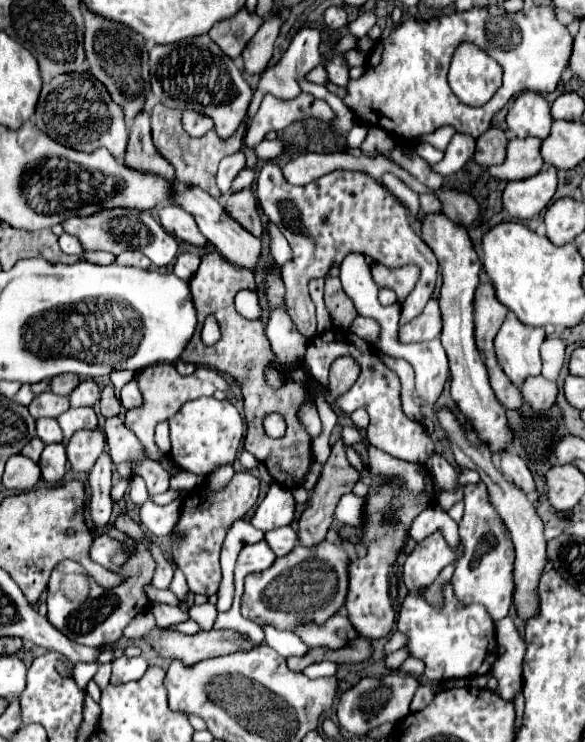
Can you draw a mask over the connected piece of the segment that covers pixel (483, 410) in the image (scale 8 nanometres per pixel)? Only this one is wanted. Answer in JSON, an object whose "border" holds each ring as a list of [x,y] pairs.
{"border":[[[442,213],[440,215],[424,215],[422,217],[422,239],[438,257],[442,269],[442,289],[440,289],[440,311],[444,319],[442,329],[442,345],[446,349],[450,361],[450,381],[452,381],[452,399],[456,401],[458,409],[472,421],[472,427],[480,441],[490,443],[492,451],[502,451],[512,443],[512,431],[506,425],[506,411],[496,399],[488,373],[474,345],[474,323],[472,323],[472,301],[474,291],[478,287],[480,277],[480,257],[472,249],[470,237],[460,223],[448,221]]]}

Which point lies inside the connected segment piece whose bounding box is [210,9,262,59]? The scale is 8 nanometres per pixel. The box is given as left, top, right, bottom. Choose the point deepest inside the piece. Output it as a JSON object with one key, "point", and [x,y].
{"point":[242,27]}

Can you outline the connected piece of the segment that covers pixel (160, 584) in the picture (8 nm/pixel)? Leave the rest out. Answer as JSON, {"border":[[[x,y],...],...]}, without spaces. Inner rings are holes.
{"border":[[[152,544],[150,546],[157,567],[152,580],[152,585],[158,589],[168,589],[174,575],[173,565],[164,557],[160,548]]]}

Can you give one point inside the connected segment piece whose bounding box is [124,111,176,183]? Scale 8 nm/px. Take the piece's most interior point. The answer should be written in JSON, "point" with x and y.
{"point":[141,155]}

